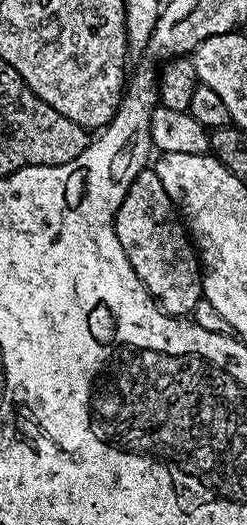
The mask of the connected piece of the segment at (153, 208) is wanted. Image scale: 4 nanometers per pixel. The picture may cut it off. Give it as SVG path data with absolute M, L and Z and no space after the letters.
M156 170L141 172L131 182L117 211L115 234L119 234L123 254L135 266L139 282L143 282L158 306L169 316L188 317L195 310L195 302L203 299L203 269L186 225L171 198L167 198Z

